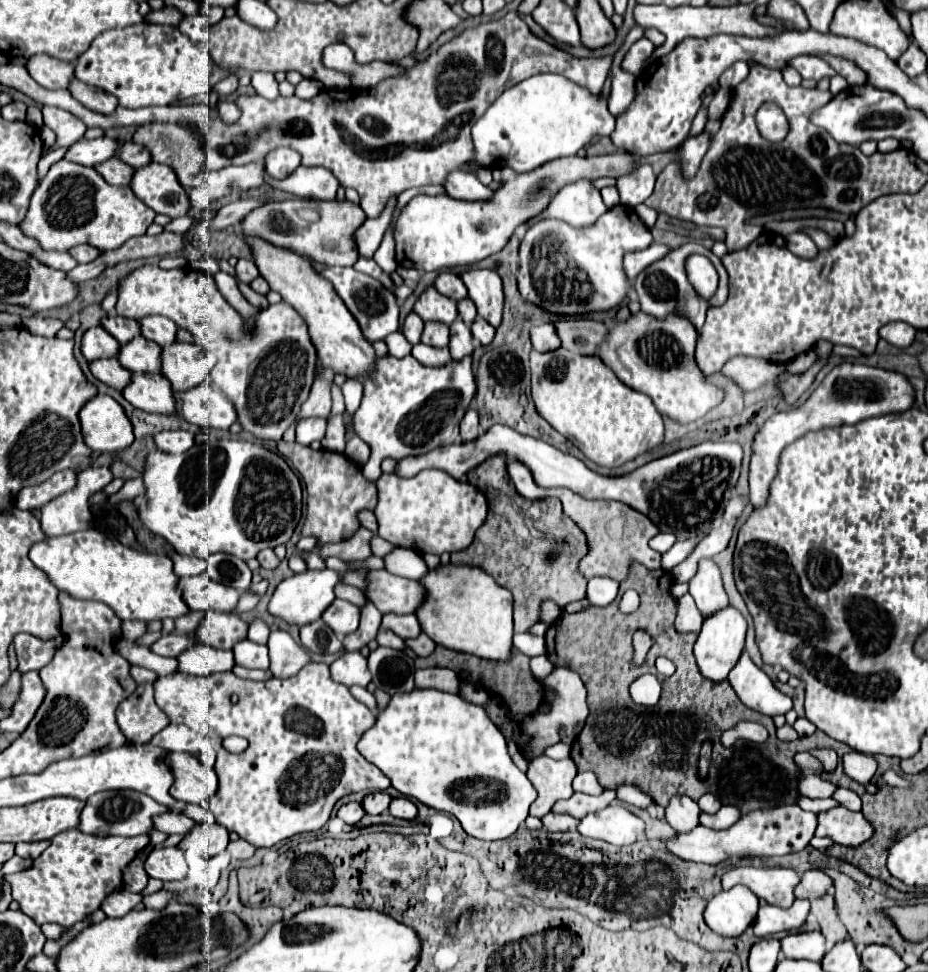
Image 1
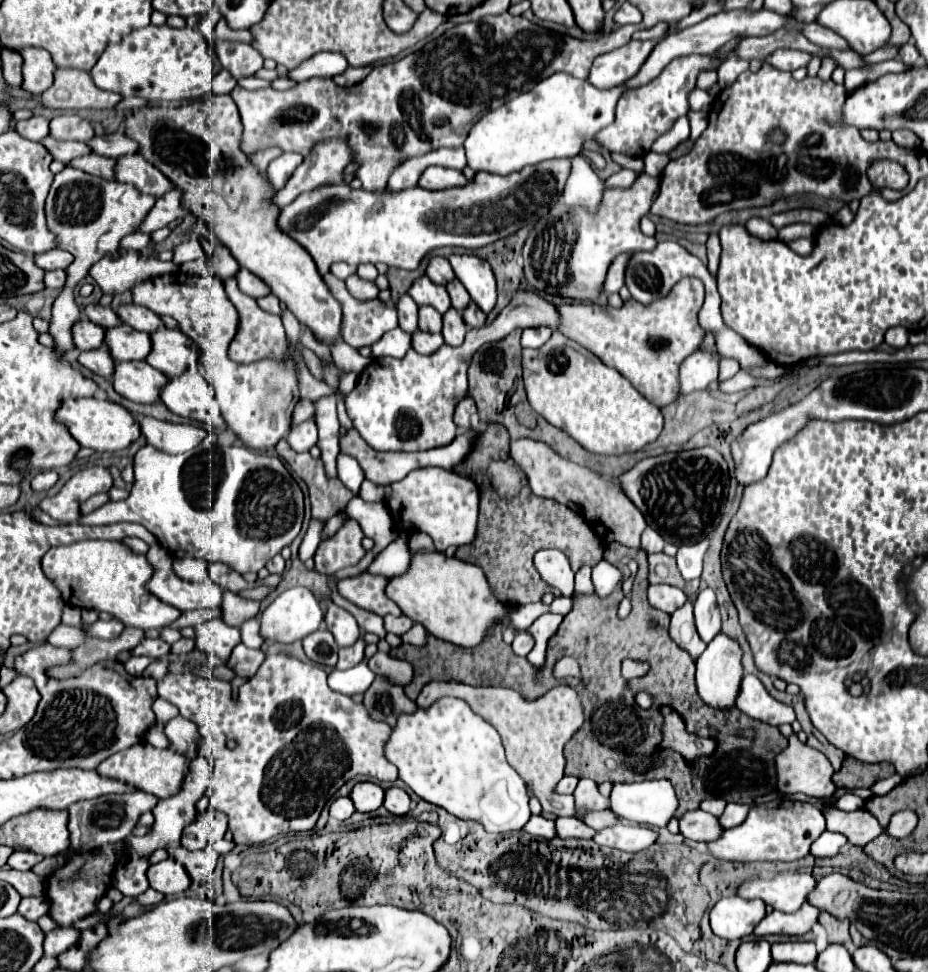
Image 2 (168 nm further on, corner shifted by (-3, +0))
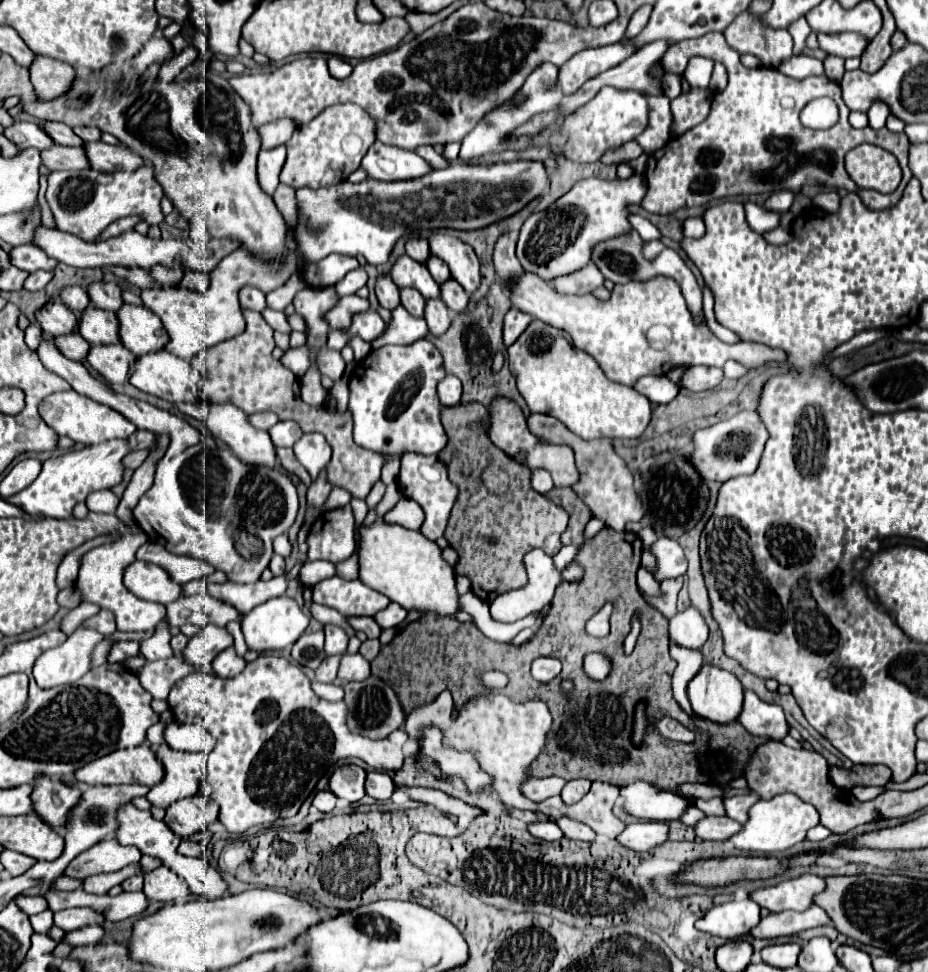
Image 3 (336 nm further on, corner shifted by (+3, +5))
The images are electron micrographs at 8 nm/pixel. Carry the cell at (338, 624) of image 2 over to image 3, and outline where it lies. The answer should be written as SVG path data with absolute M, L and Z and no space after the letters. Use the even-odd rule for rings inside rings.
M324 626L324 632L326 632L326 644L324 644L324 652L326 656L336 656L336 654L344 654L346 652L346 646L348 646L348 636L342 628L338 626Z

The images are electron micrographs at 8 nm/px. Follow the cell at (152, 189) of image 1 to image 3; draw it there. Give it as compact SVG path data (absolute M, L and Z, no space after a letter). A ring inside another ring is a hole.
M84 142L84 152L92 170L116 172L132 170L142 164L142 158L130 152L126 146L110 146L106 142Z

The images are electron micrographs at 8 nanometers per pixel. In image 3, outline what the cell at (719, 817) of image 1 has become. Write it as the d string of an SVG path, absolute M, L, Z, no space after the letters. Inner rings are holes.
M746 792L746 794L738 794L738 796L730 796L724 800L724 806L726 806L726 814L730 818L734 818L736 822L744 824L748 820L748 810L752 804L756 804L760 800L760 796L752 794L752 792Z

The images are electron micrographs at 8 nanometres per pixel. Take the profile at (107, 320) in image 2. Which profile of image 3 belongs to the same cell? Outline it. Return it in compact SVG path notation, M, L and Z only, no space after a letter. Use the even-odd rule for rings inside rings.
M64 286L64 288L60 290L60 300L62 300L74 314L78 314L78 312L82 312L84 308L90 306L90 298L88 298L86 290L80 288L80 286Z

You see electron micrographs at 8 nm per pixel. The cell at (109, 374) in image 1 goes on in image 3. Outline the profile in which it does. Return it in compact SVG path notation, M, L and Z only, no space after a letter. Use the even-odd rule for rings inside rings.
M70 332L70 334L64 334L64 336L54 336L52 342L70 360L84 360L86 354L88 354L88 348L90 348L90 344L78 332Z

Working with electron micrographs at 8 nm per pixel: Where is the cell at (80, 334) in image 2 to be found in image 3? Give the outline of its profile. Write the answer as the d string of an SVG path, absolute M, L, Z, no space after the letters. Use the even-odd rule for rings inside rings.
M58 300L46 302L42 308L38 308L36 320L38 320L42 332L50 334L50 336L70 334L72 330L76 330L76 324L78 324L76 314L70 312L70 308L66 308L64 304L58 304Z

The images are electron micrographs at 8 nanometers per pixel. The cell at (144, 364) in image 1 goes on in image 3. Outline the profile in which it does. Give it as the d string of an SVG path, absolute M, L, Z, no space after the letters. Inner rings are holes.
M86 308L78 316L78 332L90 344L116 344L118 340L118 320L114 312L100 308Z

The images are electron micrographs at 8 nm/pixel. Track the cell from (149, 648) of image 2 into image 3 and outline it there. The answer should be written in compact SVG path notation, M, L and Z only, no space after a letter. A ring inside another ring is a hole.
M116 642L110 648L108 662L122 664L126 658L132 658L132 656L138 656L138 642Z

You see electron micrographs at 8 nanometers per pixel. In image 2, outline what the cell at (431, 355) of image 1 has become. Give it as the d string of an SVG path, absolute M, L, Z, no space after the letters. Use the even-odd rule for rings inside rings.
M418 331L418 333L414 333L412 335L412 349L416 351L416 353L420 353L420 355L432 355L432 353L436 353L440 347L444 345L444 339L442 339L442 335L434 335L434 333L422 333L422 331Z

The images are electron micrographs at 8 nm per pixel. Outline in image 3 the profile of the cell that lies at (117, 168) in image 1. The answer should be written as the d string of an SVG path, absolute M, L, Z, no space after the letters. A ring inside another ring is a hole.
M50 146L40 152L42 164L48 170L80 170L88 168L88 158L84 156L82 148L70 148L70 146Z

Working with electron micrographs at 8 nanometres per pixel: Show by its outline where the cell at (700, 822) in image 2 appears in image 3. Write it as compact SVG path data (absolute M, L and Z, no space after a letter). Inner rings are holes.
M706 816L696 824L696 834L702 840L728 840L742 830L742 824L728 816Z

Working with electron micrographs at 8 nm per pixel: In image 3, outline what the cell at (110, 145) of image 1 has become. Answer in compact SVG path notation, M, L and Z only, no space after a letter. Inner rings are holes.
M14 122L4 130L4 136L14 142L18 148L36 148L44 150L52 146L52 140L48 140L48 134L34 122Z

